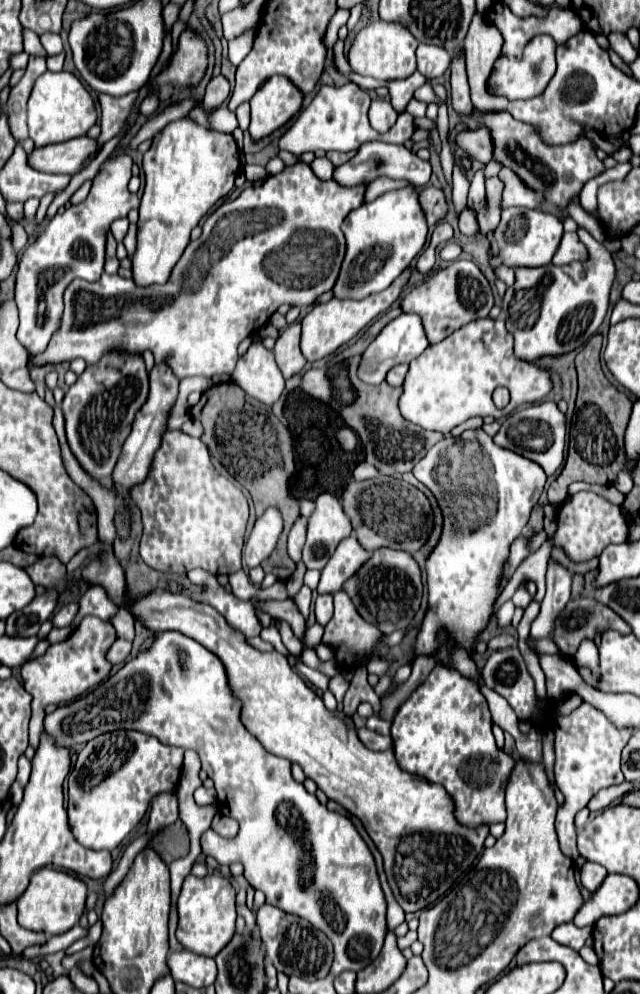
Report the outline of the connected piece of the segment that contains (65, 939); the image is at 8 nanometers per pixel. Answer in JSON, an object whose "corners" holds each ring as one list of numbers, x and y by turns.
{"corners":[[72,927,72,929,66,931,64,935,52,935,52,937,44,943,42,953,50,955,50,953,56,953,56,951,64,951,64,949,68,949,76,939,80,939,80,937,84,937,84,935,86,935,86,929,82,929,82,927]]}

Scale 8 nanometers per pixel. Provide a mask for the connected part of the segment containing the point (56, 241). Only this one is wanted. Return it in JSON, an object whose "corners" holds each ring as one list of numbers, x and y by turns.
{"corners":[[130,155,104,161,100,173,92,181,88,197,80,205,70,205,62,215,56,215,46,227,44,235,30,243,20,255,16,275,16,305,20,313,18,341,28,349,28,353,44,353,52,333,60,329,64,287,68,287,74,279,98,281,104,273,104,249,110,223,126,217,140,203,138,195,128,191,130,169]]}

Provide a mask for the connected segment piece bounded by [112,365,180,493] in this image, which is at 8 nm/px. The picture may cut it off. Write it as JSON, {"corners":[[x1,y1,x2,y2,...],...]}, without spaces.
{"corners":[[154,365,152,373,150,373,150,395,148,395,148,401,144,403,144,407,136,415,134,425,132,425,132,433,128,435,128,439,126,439,126,443,122,447,122,455,120,455,120,459,116,463,116,469,112,473,114,483,116,483,116,489,120,489,118,493,128,493,128,489,132,485,136,485,138,481,144,481,144,477,148,473,148,467,152,463,152,457,154,457,156,449,160,447,160,437,166,431,168,409,176,401,178,383,180,381,170,371,170,367,166,367,166,365]]}

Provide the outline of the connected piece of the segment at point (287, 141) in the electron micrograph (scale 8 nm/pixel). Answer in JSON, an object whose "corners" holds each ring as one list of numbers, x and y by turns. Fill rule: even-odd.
{"corners":[[342,85,342,87,320,87,314,95,312,103,302,109,294,125,280,137,280,149,286,149,294,155,302,155,304,151,356,151,364,141,386,141,386,143,406,143,412,139,416,127,414,117,410,113,400,113,398,121,388,133,378,133,368,123,368,105,370,97,358,85]]}

